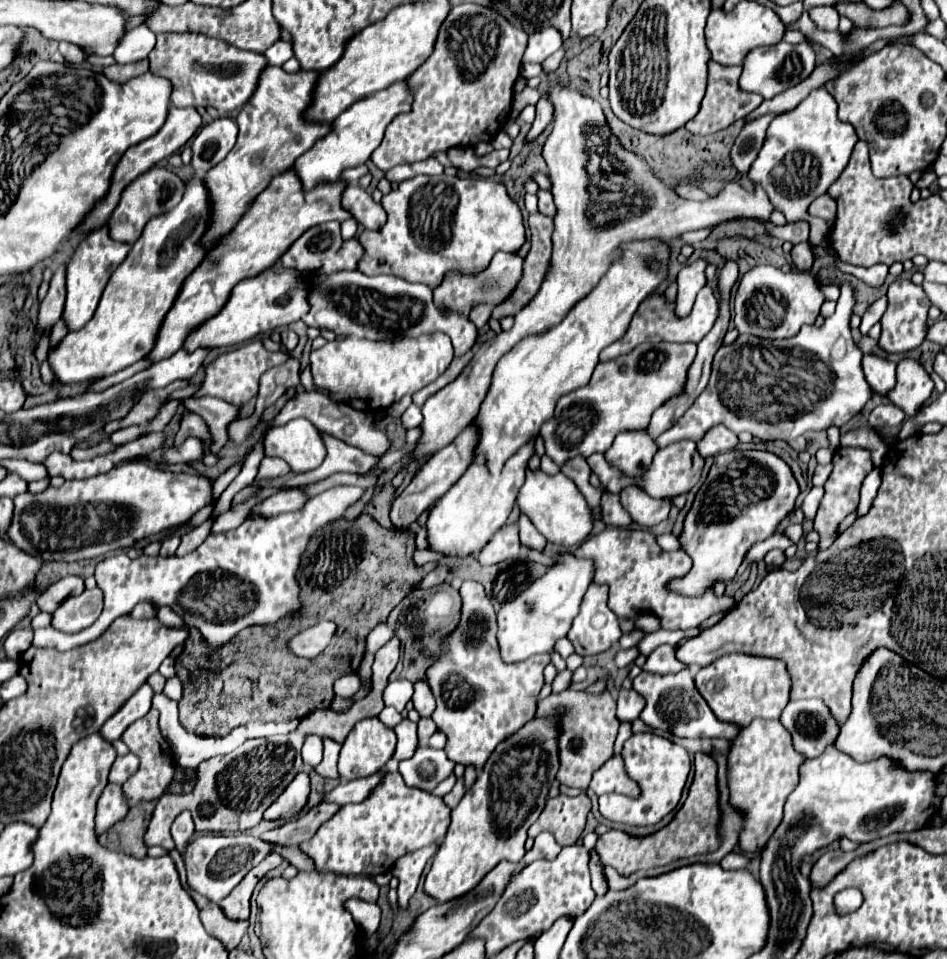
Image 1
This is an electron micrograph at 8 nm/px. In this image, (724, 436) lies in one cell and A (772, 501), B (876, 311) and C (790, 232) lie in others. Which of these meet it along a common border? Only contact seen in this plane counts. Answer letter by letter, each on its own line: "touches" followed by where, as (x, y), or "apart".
A: touches (723, 452)
B: apart
C: apart

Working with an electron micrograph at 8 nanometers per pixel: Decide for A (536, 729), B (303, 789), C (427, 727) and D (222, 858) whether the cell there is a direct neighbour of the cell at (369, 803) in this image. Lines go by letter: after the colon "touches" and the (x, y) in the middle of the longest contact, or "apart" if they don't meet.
A: touches (447, 829)
B: apart
C: apart
D: touches (309, 858)

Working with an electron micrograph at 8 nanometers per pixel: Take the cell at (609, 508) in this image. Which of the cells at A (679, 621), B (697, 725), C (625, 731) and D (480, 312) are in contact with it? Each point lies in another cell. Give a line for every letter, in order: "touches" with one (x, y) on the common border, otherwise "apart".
A: touches (619, 526)
B: apart
C: apart
D: apart

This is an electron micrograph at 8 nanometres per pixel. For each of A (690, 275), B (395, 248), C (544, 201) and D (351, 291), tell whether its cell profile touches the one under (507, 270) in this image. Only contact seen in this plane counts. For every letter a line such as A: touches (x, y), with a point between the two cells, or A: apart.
A: apart
B: touches (474, 271)
C: apart
D: touches (444, 312)

